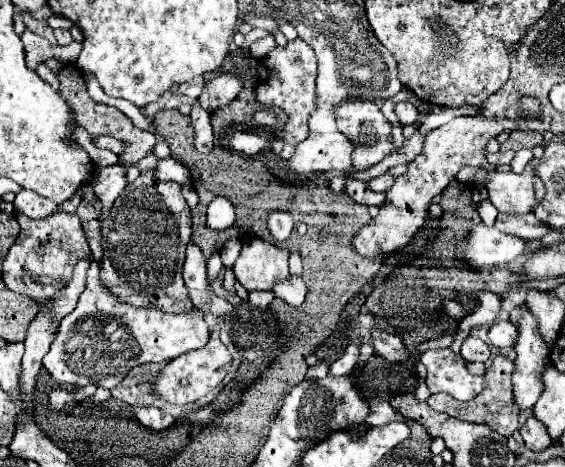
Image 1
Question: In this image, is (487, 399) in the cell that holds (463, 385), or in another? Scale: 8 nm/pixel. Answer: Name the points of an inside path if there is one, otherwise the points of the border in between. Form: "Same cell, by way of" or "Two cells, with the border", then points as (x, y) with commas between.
Two cells, with the border (431, 394), (446, 393), (452, 396), (452, 398), (455, 398), (456, 400), (462, 402), (473, 400), (484, 389), (485, 380), (483, 376)

